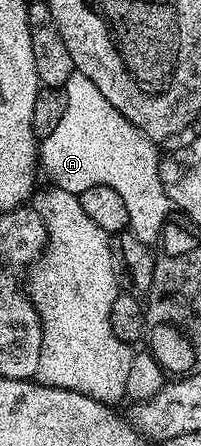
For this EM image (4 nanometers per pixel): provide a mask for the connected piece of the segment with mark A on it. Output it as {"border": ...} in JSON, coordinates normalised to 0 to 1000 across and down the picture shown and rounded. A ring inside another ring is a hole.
{"border":[[[338,253],[308,260],[289,287],[269,287],[269,296],[249,296],[249,305],[209,312],[189,327],[189,363],[239,388],[234,406],[264,417],[338,426],[353,435],[393,437],[403,426],[448,422],[453,417],[542,417],[567,422],[567,430],[587,430],[587,439],[607,439],[607,451],[627,455],[627,484],[637,487],[637,513],[677,525],[687,538],[756,547],[796,531],[801,516],[816,513],[841,496],[836,471],[846,473],[846,455],[836,433],[816,428],[806,413],[806,395],[796,392],[796,357],[801,339],[786,341],[781,321],[751,309],[716,303],[701,291],[667,278],[637,283],[637,332],[488,332],[478,318],[458,318],[468,332],[428,332],[418,318],[398,314],[398,305],[378,300],[378,287],[348,278]]]}

